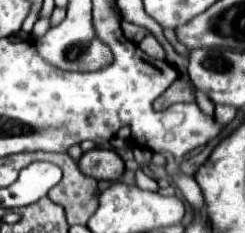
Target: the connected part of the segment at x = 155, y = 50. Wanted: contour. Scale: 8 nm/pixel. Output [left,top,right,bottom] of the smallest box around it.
[138,35,164,59]

